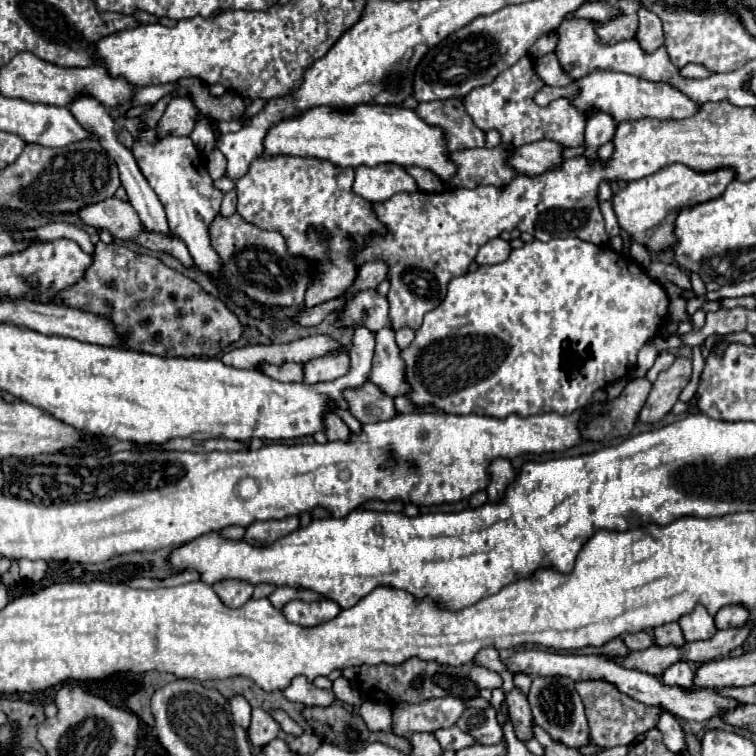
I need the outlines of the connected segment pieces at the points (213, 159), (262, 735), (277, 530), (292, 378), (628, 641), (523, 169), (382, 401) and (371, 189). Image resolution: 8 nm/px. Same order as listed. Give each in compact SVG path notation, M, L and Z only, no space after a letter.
M214 148L214 150L208 154L206 160L208 160L208 172L210 172L210 176L212 176L214 180L226 176L226 160L224 160L224 154L222 154L218 148Z
M262 708L252 710L252 722L248 726L248 738L256 748L262 748L270 740L274 740L280 732L280 724L272 718L270 712Z
M288 516L284 520L266 520L266 522L254 522L246 528L244 540L252 544L272 544L282 536L288 536L290 532L300 528L298 516Z
M288 362L284 366L262 366L262 372L280 382L302 382L304 380L304 364Z
M646 632L626 634L623 641L632 651L646 650L646 648L652 646L652 638Z
M538 140L520 148L512 148L512 152L508 152L508 164L512 164L512 168L516 168L516 172L520 174L538 176L562 162L560 152L560 144L552 140Z
M372 382L362 384L360 388L348 388L344 400L348 400L350 414L362 424L390 420L396 414L394 400Z
M380 164L380 166L360 166L356 168L356 180L354 180L354 186L352 190L360 196L364 196L368 202L384 202L388 200L392 194L398 194L398 192L416 192L418 186L414 182L414 178L398 164Z

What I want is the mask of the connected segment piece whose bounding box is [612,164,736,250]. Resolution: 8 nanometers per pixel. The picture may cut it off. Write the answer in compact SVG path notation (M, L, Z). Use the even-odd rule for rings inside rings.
M670 164L660 172L628 182L618 194L614 194L614 212L618 216L620 228L626 230L634 240L652 250L664 250L674 244L674 218L680 212L680 206L694 206L698 202L706 202L718 198L728 182L736 178L734 168L716 168L712 172L696 172L684 164Z

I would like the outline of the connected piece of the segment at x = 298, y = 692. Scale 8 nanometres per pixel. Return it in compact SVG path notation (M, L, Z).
M298 676L296 680L292 680L292 684L288 688L282 690L282 694L292 700L292 702L300 702L304 706L330 706L336 698L334 692L328 690L320 690L316 688L312 682L308 682L304 676Z

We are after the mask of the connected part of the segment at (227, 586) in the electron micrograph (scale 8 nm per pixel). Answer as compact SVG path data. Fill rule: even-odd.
M224 580L214 584L214 592L218 594L218 598L222 600L224 606L228 608L240 608L242 604L246 604L252 598L254 586L242 580Z

